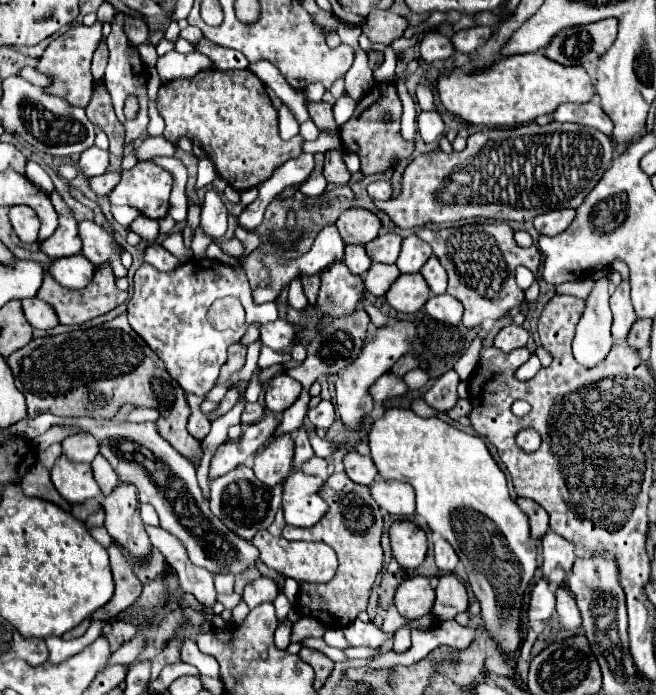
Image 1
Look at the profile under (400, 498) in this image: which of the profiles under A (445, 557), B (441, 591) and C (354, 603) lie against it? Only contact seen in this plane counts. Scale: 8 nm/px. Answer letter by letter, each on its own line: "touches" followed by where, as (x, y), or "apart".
A: apart
B: apart
C: touches (375, 501)

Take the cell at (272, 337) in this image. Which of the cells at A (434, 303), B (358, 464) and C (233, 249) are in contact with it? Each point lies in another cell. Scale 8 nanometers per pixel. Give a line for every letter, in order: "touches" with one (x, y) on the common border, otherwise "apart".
A: apart
B: apart
C: apart

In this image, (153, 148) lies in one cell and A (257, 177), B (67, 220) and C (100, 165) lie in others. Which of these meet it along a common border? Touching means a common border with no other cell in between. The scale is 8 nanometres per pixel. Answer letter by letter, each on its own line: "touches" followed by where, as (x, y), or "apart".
A: touches (168, 140)
B: apart
C: apart

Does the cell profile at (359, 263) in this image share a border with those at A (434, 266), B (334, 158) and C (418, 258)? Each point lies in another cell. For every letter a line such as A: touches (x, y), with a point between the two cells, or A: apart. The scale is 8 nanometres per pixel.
A: apart
B: apart
C: apart

